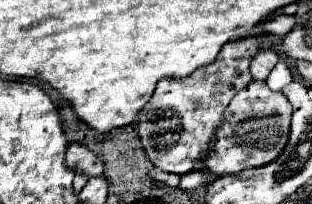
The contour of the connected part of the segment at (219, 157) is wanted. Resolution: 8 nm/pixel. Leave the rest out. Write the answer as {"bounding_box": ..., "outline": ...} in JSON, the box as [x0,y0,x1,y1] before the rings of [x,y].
{"bounding_box":[202,81,292,177],"outline":[[[252,81],[248,87],[240,89],[230,101],[224,113],[224,123],[216,131],[214,145],[202,165],[208,167],[210,173],[220,177],[274,161],[288,141],[290,117],[292,105],[288,105],[288,99],[282,93],[270,91],[266,81]]]}

